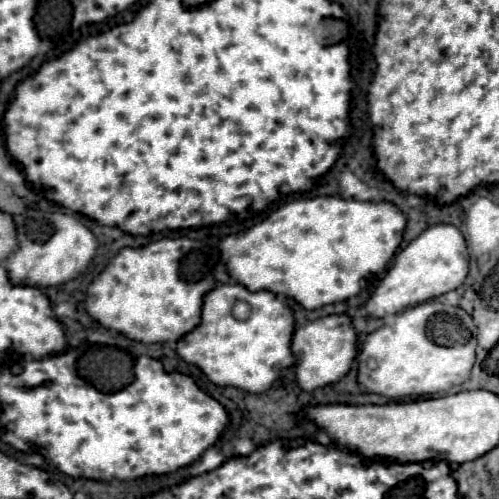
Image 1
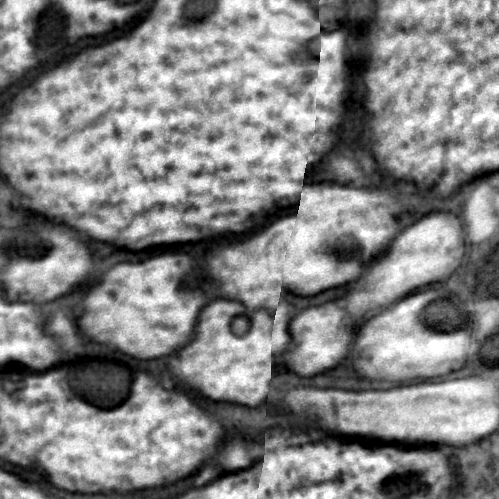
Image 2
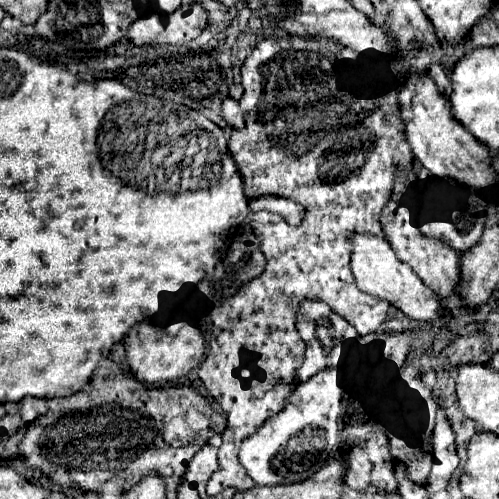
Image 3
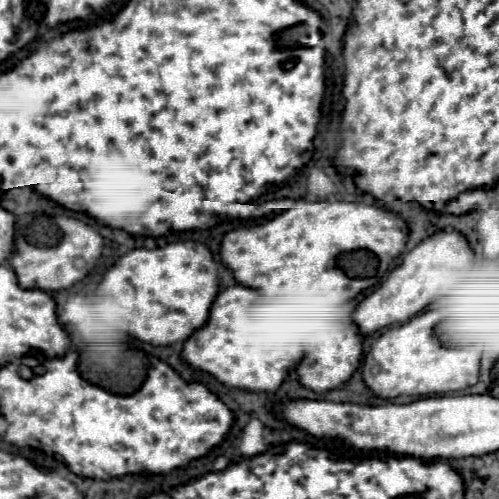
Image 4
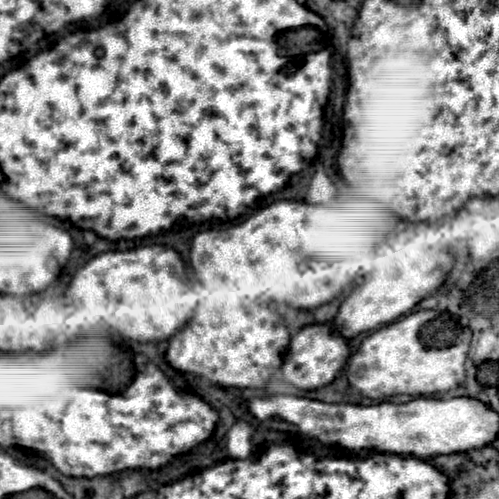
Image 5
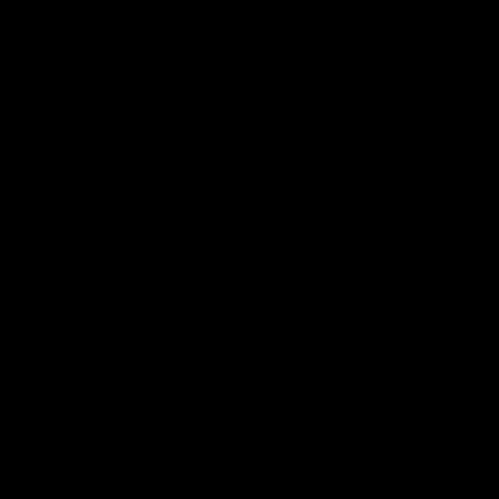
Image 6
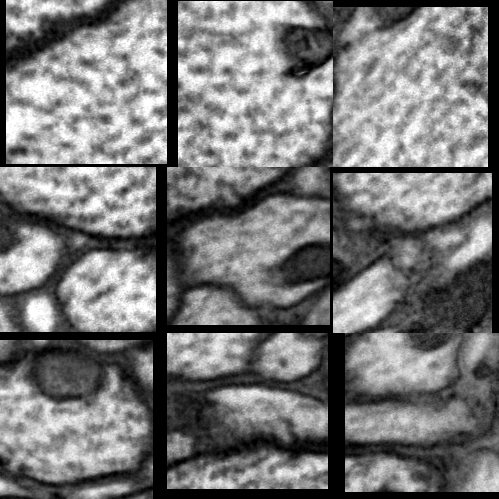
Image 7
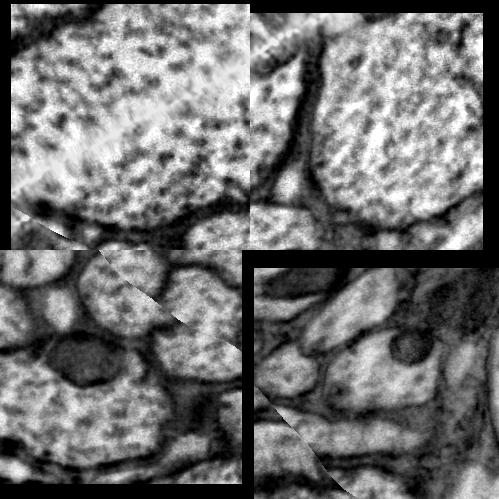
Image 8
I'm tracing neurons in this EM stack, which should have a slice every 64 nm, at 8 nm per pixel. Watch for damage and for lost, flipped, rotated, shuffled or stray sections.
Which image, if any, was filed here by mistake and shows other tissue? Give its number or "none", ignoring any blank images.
3

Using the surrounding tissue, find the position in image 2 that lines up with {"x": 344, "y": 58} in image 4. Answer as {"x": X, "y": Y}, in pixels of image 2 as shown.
{"x": 362, "y": 43}

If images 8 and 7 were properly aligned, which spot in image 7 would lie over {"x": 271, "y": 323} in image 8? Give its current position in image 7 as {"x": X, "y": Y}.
{"x": 268, "y": 310}

